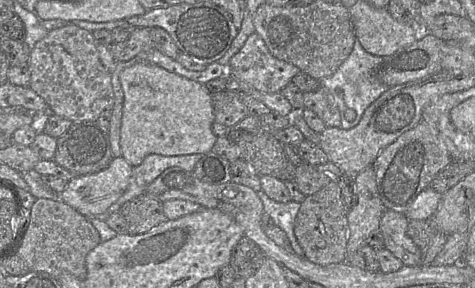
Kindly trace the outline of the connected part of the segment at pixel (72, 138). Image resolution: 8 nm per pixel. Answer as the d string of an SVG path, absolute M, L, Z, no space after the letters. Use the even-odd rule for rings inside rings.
M96 122L72 123L70 128L57 140L53 160L74 174L85 175L107 168L113 159L108 133L102 131Z

